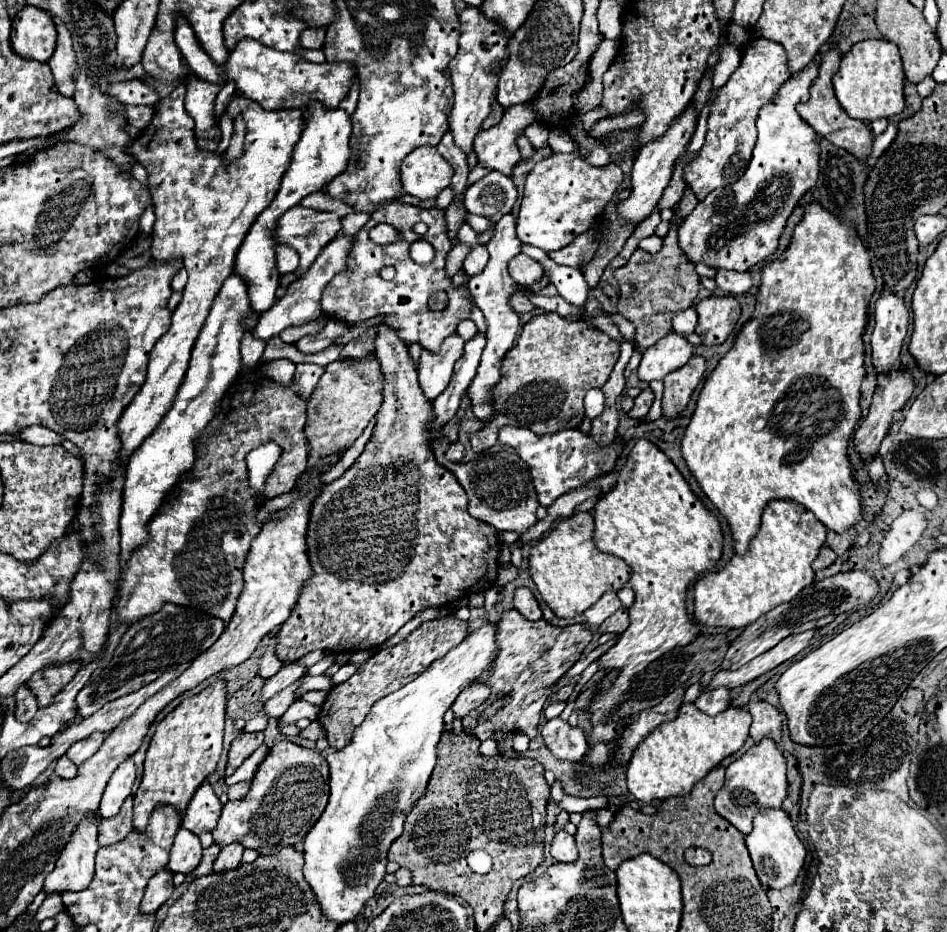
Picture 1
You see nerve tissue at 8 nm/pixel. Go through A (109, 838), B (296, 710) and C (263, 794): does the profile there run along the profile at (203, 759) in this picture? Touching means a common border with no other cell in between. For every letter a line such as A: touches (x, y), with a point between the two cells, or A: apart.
A: touches (132, 814)
B: apart
C: apart

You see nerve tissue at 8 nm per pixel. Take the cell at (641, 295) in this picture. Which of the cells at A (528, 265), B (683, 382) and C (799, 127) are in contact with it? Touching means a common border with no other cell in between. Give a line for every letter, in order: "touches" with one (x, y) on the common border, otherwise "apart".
A: apart
B: apart
C: touches (680, 246)

